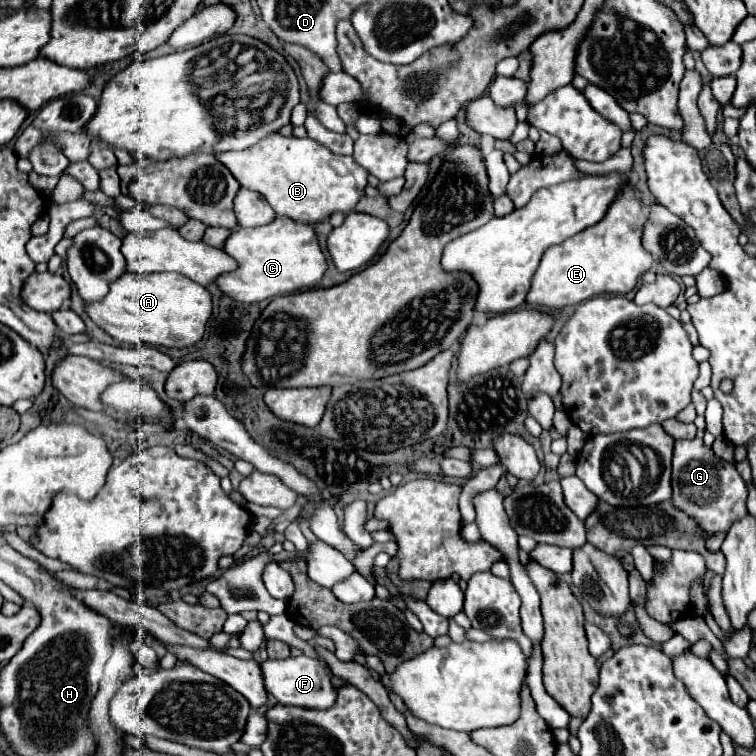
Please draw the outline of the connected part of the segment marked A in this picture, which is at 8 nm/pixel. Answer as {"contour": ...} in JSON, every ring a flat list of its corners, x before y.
{"contour":[[124,272,120,278,110,282,110,292,100,302,84,304,84,310,96,326,118,342,188,348,204,336,206,322,212,314,212,298,204,286,178,272]]}

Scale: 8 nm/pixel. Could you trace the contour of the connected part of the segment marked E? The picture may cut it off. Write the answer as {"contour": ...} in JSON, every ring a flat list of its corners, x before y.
{"contour":[[626,186,624,192,626,194,618,196,610,206,604,220,544,252,526,296,528,304,562,308,580,304,598,294,628,294,634,290,638,278,650,270,654,258,642,246,646,212,642,210,640,200,636,200,632,186]]}

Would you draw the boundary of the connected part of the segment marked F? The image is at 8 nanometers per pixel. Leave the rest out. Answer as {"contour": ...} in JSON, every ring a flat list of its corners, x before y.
{"contour":[[302,654,296,658,290,656,284,660,266,660,260,664,260,670,266,692,272,694,280,704,324,710,336,702,336,690,330,684,330,668,322,658,308,658]]}

